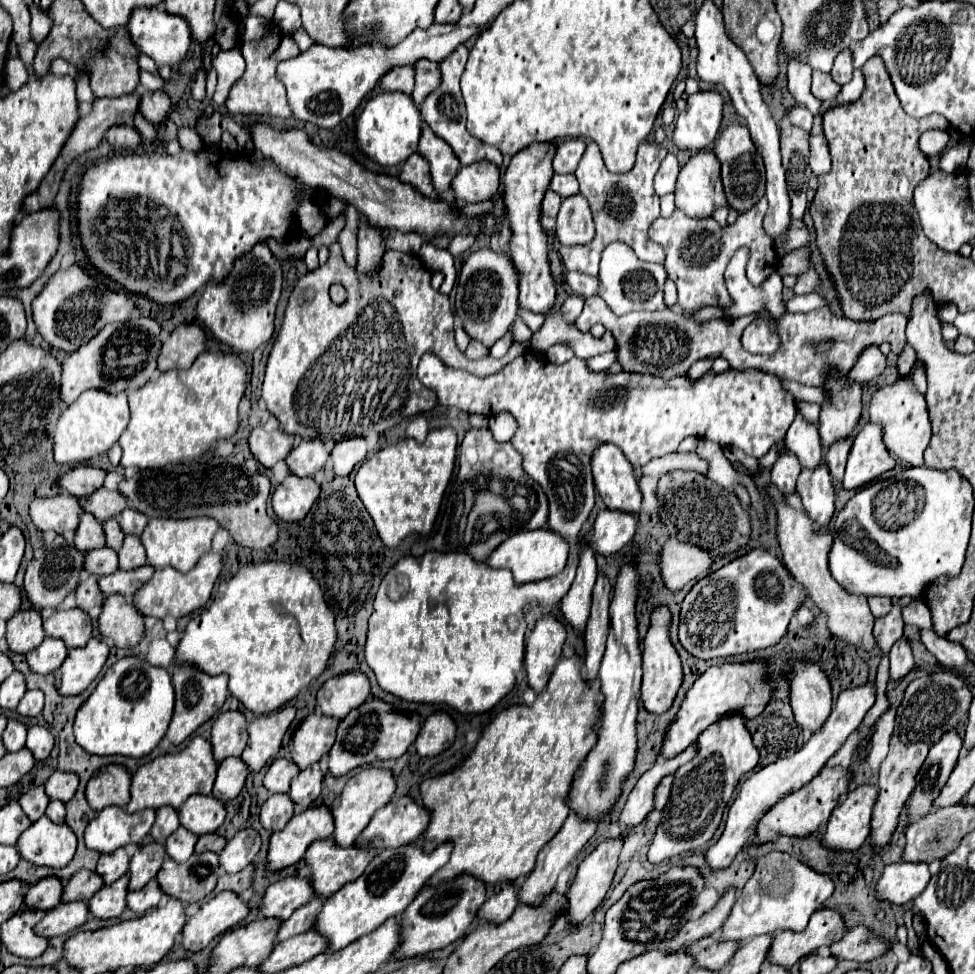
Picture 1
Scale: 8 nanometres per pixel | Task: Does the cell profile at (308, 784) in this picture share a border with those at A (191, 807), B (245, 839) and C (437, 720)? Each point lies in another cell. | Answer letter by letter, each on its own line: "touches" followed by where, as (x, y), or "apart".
A: apart
B: apart
C: apart

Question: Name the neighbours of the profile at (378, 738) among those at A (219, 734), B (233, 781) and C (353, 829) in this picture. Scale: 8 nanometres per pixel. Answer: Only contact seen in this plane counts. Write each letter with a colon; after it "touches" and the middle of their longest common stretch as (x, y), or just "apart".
A: apart
B: apart
C: touches (359, 769)

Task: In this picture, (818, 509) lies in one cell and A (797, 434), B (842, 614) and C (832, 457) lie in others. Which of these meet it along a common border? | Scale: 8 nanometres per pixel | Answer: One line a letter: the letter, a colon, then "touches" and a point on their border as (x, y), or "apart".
A: touches (813, 468)
B: touches (813, 521)
C: touches (830, 476)

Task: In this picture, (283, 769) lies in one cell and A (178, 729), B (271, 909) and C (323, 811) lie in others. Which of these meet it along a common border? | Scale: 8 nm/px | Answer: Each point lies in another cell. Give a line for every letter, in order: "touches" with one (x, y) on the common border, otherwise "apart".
A: apart
B: apart
C: apart

